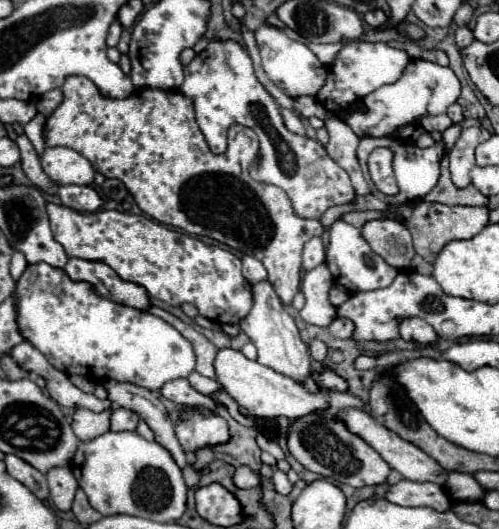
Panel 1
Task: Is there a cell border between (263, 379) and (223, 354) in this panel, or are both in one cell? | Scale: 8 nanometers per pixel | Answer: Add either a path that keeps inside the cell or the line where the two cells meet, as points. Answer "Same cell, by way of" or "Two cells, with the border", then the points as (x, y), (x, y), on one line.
Same cell, by way of (260, 381)

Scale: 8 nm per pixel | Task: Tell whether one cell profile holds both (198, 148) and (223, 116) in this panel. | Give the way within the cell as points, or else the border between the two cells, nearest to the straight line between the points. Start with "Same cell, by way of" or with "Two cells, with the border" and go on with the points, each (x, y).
Two cells, with the border (196, 120), (212, 153), (218, 155)

